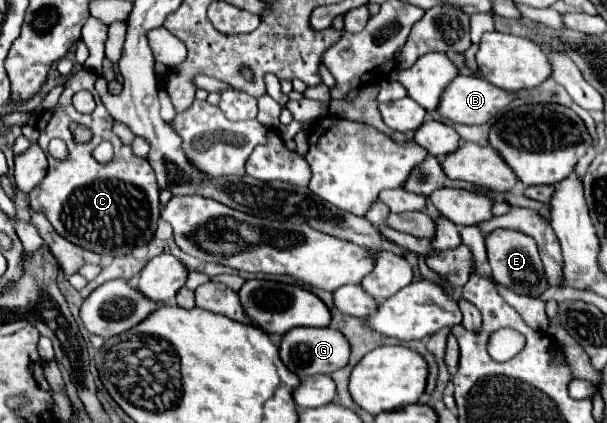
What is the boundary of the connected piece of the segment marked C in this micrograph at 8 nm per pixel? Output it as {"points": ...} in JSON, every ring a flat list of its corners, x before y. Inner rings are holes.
{"points":[[81,68,65,80,65,88,59,96,59,102,53,110,43,110,37,116,39,130,39,146,45,150,49,168,39,186,35,186,29,194,31,210,45,214,45,218,53,224,53,228,67,238,69,242,109,256,129,254,135,246,145,244,153,238,157,220,159,220,159,186,155,182,155,172,151,170,145,158,133,154,129,146,123,146,121,140,113,132,115,120,107,114,101,98,95,92,97,74],[77,90,89,90,95,96,97,108,91,114,81,114,73,108,71,96],[69,122,77,122,91,130,93,138,87,144,69,144],[53,138,61,138,69,148,69,158,63,162,55,162,49,156,47,144],[103,140,109,140,115,148,115,158,109,164,99,164,91,156,91,150,99,146]]}

